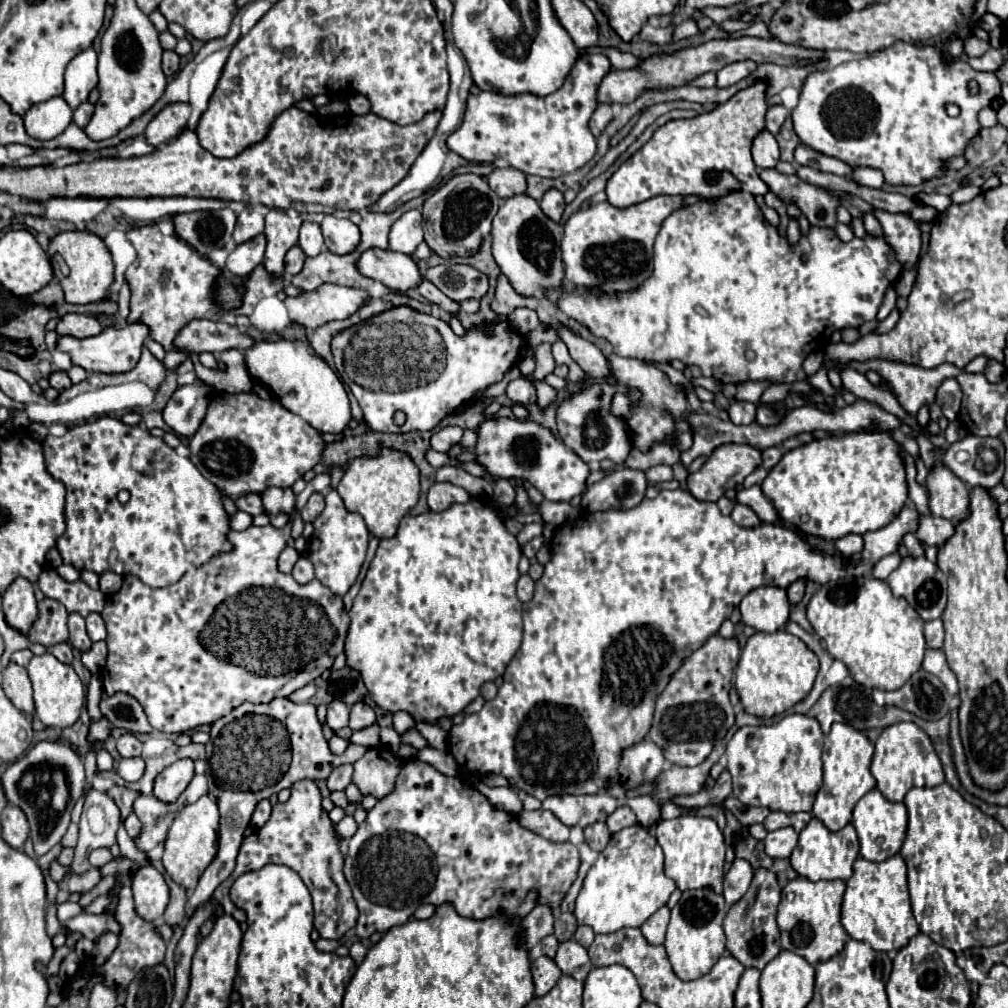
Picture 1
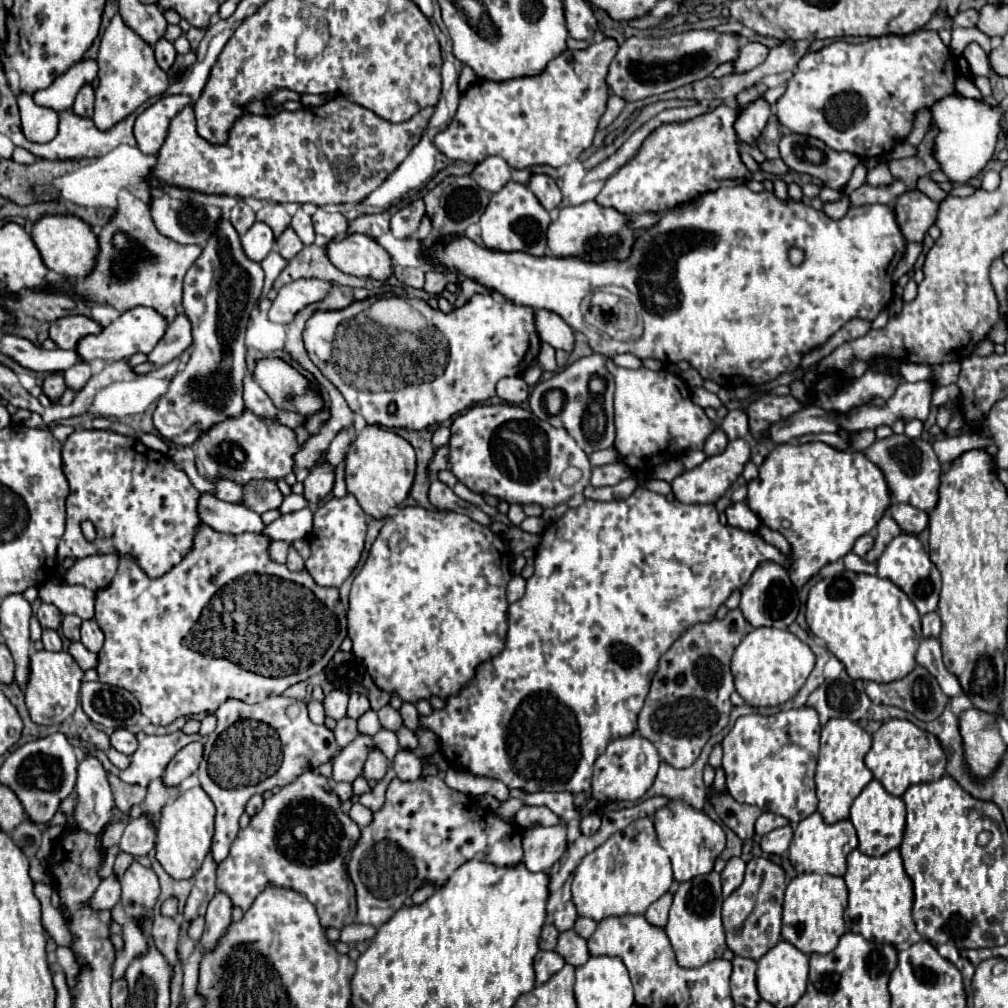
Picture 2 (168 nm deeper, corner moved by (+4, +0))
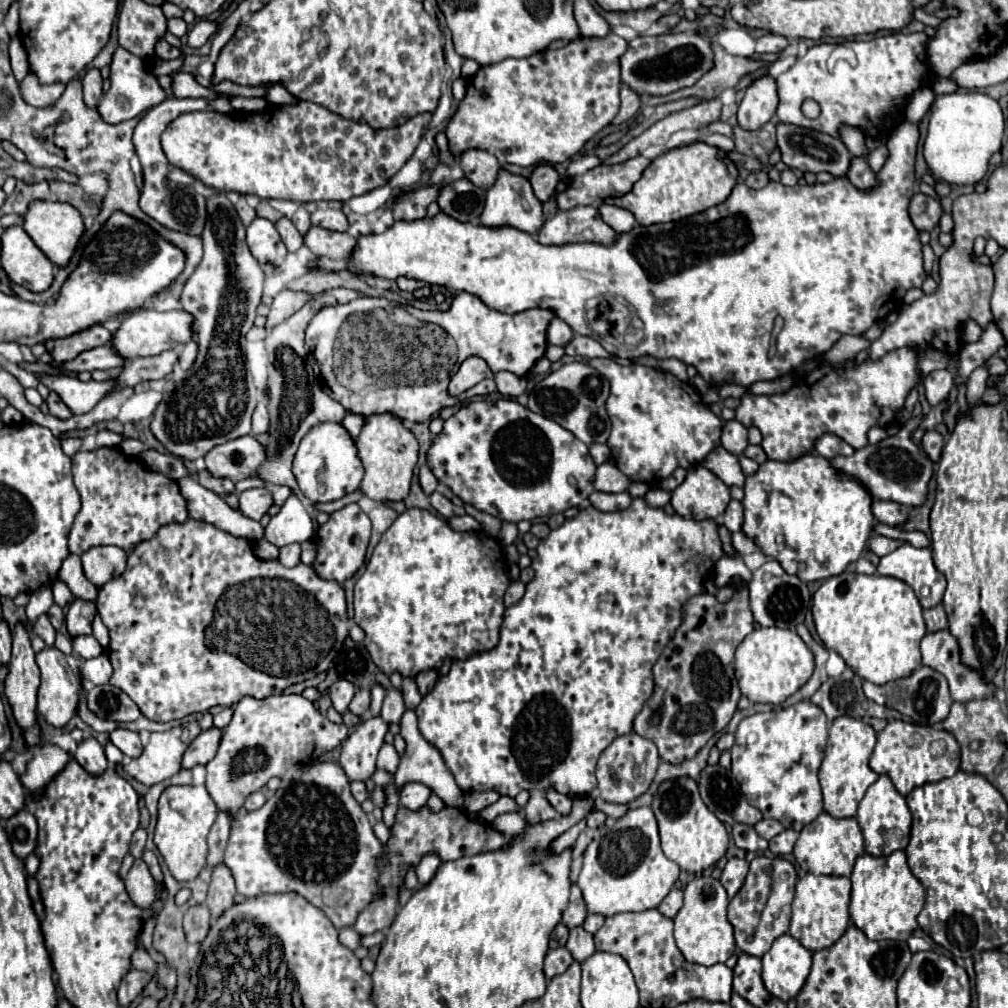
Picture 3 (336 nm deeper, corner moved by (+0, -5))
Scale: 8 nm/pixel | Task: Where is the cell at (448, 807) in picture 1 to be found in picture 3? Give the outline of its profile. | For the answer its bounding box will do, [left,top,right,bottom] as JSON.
[355,806,511,934]

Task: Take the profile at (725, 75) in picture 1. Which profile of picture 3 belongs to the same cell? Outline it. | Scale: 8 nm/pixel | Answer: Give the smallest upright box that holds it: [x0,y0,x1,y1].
[755,34,787,54]

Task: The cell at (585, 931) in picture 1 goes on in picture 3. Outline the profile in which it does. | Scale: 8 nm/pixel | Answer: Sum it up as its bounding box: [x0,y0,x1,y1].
[583,914,605,934]

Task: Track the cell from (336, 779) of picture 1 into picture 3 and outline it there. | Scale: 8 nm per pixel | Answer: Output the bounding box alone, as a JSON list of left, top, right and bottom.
[339,718,387,782]

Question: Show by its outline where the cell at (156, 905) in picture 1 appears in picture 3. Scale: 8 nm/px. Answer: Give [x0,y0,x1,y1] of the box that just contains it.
[125,858,157,910]

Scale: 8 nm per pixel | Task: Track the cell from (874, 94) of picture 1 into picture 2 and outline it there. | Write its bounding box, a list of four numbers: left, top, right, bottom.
[775,29,955,157]

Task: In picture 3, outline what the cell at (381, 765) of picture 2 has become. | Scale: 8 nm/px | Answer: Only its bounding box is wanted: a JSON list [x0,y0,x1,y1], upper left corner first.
[377,744,399,774]

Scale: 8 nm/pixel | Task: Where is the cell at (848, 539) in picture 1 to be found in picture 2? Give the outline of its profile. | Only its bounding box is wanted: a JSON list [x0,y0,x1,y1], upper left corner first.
[853,535,875,557]

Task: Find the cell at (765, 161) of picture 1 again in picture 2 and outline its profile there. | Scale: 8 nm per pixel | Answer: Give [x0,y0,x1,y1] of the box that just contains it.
[735,97,771,145]

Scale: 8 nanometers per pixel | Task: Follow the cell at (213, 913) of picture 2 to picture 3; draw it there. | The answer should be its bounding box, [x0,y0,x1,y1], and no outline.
[205,864,235,920]

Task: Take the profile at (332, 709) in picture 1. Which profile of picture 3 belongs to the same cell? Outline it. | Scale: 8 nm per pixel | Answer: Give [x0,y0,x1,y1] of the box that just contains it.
[329,682,355,714]

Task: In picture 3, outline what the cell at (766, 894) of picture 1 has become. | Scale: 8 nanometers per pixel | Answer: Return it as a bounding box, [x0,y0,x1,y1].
[727,856,797,958]

